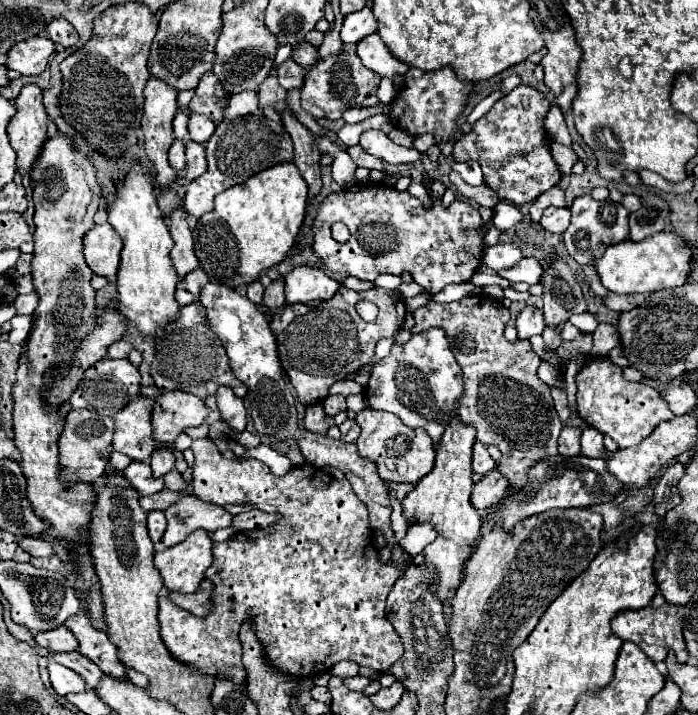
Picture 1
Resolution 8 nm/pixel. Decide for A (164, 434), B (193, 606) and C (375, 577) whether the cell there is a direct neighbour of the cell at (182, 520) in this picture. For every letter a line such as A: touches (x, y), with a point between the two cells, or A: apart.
A: apart
B: apart
C: touches (206, 500)

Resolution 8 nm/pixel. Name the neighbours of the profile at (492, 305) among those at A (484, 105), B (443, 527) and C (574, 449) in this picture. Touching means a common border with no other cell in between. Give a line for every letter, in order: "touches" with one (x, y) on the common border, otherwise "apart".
A: apart
B: touches (467, 424)
C: touches (557, 440)

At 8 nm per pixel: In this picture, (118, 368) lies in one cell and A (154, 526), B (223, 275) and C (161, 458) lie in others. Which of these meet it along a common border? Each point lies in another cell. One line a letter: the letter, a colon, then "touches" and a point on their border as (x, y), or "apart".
A: apart
B: apart
C: apart

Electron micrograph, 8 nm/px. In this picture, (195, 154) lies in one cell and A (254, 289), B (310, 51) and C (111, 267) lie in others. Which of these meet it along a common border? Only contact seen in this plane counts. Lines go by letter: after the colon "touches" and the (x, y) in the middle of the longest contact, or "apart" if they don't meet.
A: apart
B: apart
C: apart

